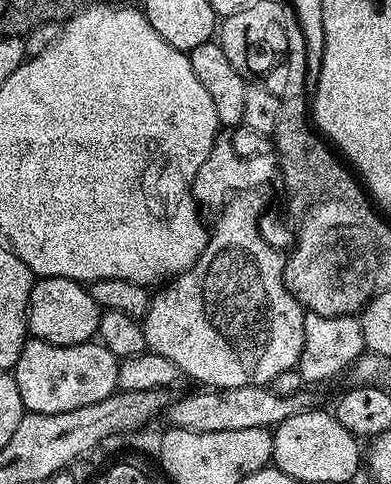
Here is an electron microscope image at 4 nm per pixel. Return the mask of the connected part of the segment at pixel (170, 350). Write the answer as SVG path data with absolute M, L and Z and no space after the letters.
M230 201L216 215L217 223L211 226L199 260L149 299L149 311L143 319L146 347L152 353L167 356L186 379L194 378L205 388L268 387L279 372L294 369L301 359L306 311L284 286L286 255L260 234L258 217L255 207Z

